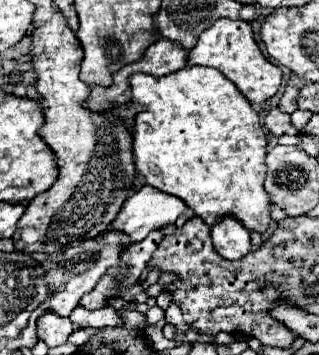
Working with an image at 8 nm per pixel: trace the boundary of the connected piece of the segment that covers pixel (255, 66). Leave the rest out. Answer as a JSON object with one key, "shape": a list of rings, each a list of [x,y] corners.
{"shape":[[[230,18],[216,20],[208,30],[200,34],[198,44],[188,52],[188,64],[218,68],[228,80],[236,84],[242,96],[246,96],[250,102],[264,102],[272,98],[282,82],[280,68],[262,56],[254,40],[252,26],[246,20],[230,20]]]}

